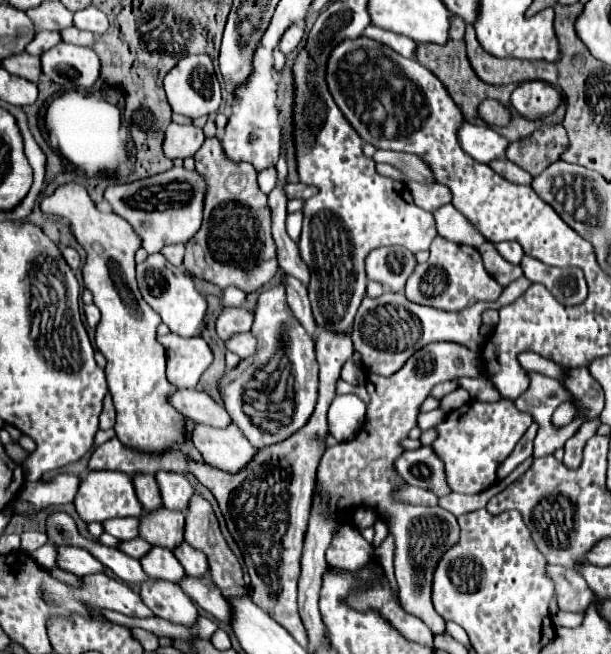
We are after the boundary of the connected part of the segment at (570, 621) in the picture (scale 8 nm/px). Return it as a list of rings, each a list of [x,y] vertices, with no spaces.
[[[559,611],[553,617],[553,623],[559,627],[579,627],[583,623],[583,613],[563,613]]]

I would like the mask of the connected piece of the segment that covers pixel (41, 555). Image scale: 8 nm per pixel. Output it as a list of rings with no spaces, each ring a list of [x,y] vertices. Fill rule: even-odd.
[[[45,543],[37,551],[33,551],[31,557],[41,563],[41,567],[57,567],[57,547],[51,543]]]

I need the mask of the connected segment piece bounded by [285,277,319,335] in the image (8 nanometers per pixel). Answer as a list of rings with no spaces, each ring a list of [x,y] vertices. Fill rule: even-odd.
[[[287,277],[287,303],[293,311],[293,315],[299,319],[299,323],[305,327],[305,331],[309,331],[309,335],[317,335],[319,327],[317,321],[313,319],[313,311],[309,307],[309,297],[307,297],[307,289],[303,287],[303,283],[299,283],[293,277]]]

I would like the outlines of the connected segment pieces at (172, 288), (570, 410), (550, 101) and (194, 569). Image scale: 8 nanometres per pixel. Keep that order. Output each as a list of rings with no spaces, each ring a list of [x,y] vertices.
[[[161,253],[149,255],[143,263],[137,265],[137,283],[143,299],[161,315],[163,323],[181,337],[195,337],[201,331],[207,313],[205,297],[195,289],[193,281],[183,275],[181,267],[173,267],[163,259]]]
[[[565,401],[561,407],[555,409],[555,413],[551,417],[551,423],[559,429],[559,427],[565,427],[567,423],[571,423],[573,417],[575,417],[575,407],[569,401]]]
[[[545,81],[523,83],[511,95],[513,109],[529,121],[537,121],[551,115],[561,105],[561,101],[561,93]]]
[[[181,543],[173,553],[181,561],[181,565],[189,577],[205,577],[209,573],[209,565],[207,565],[205,555],[201,551],[189,547],[187,543]]]

